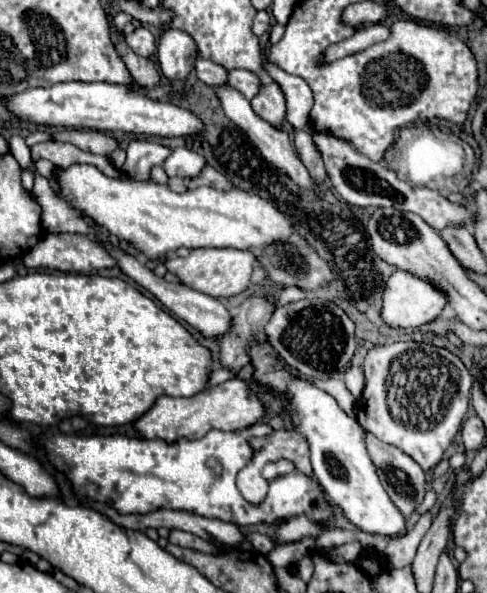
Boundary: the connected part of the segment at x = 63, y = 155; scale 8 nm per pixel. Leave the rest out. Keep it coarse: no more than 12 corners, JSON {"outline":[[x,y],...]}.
{"outline":[[40,142],[32,158],[46,158],[64,170],[92,164],[106,176],[120,172],[106,156],[90,154],[66,142]]}

